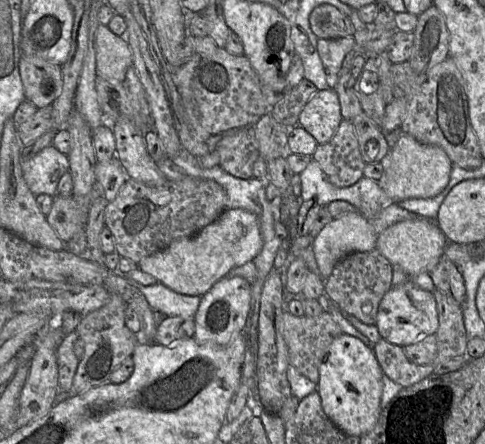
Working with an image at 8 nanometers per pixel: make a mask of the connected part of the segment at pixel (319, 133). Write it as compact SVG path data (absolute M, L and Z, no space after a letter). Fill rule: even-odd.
M318 90L300 113L298 125L321 145L332 139L342 120L338 94L334 90Z

